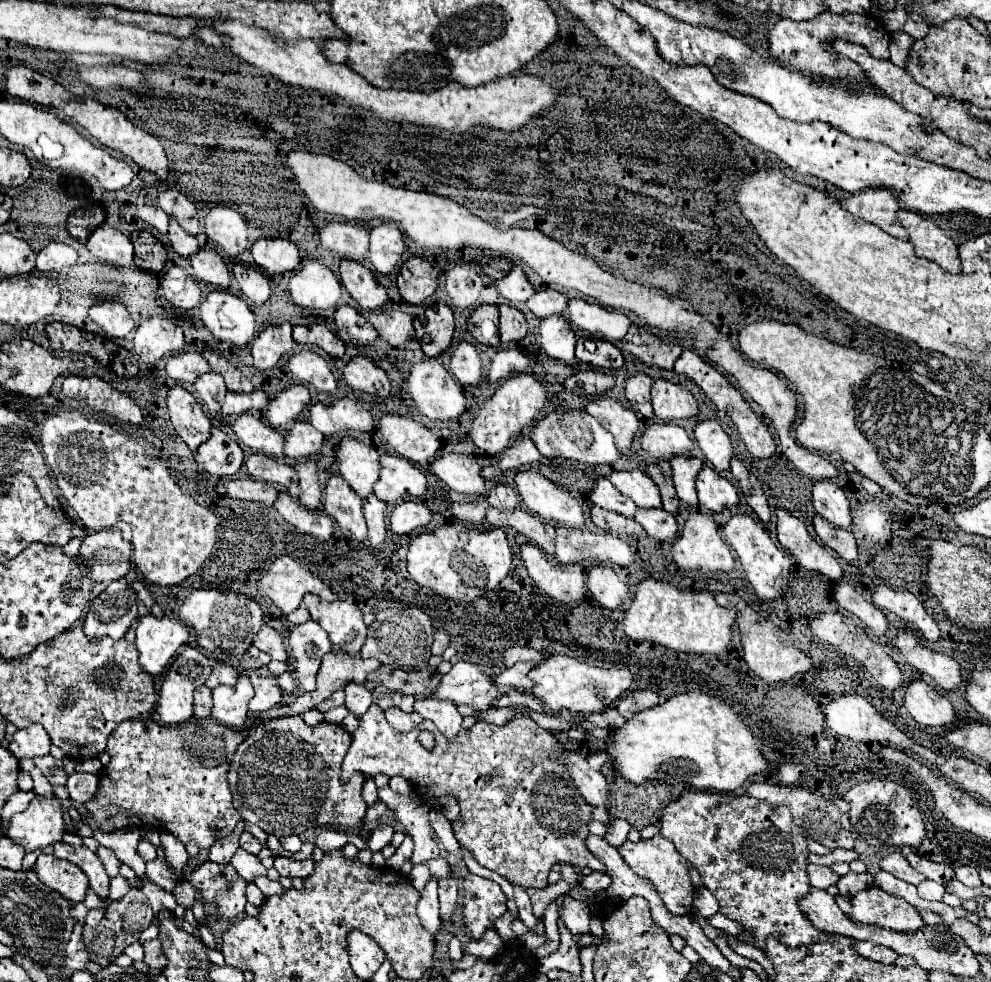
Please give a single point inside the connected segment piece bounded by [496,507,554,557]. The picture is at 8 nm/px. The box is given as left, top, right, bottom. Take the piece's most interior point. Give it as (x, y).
(541, 533)

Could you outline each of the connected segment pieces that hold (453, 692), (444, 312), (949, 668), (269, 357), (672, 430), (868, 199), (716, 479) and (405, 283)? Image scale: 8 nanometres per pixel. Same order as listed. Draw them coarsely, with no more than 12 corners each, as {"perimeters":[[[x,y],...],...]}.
{"perimeters":[[[458,661],[432,693],[488,711],[506,691],[482,667]],[[446,303],[414,319],[428,357],[450,347],[454,319]],[[910,631],[896,647],[912,667],[950,691],[964,681],[952,657],[926,649]],[[270,325],[252,341],[254,367],[272,369],[294,349],[292,325]],[[654,421],[642,431],[642,447],[656,461],[692,449],[676,423]],[[864,189],[840,203],[852,215],[908,241],[898,223],[898,199]],[[708,465],[696,475],[700,505],[738,507],[736,487]],[[422,257],[404,265],[398,275],[400,295],[420,305],[434,295],[438,273]]]}

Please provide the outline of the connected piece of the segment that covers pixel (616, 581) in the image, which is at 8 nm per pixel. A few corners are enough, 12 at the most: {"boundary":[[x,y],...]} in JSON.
{"boundary":[[594,565],[588,589],[602,607],[616,609],[628,585],[612,567]]}

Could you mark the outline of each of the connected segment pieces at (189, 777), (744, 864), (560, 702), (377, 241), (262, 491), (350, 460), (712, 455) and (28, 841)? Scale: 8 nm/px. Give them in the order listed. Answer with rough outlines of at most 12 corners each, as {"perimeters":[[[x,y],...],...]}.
{"perimeters":[[[128,719],[108,739],[90,829],[232,833],[228,769],[250,727]],[[690,791],[660,833],[764,949],[826,939],[798,909],[786,805]],[[548,657],[528,677],[546,711],[608,709],[628,667]],[[394,223],[370,231],[368,259],[388,275],[400,261],[404,239]],[[254,479],[228,481],[236,499],[272,507],[278,489]],[[344,435],[340,475],[362,499],[380,473],[376,449]],[[718,421],[694,425],[712,467],[730,469],[732,443]],[[32,799],[4,835],[26,853],[62,841],[58,799]]]}

